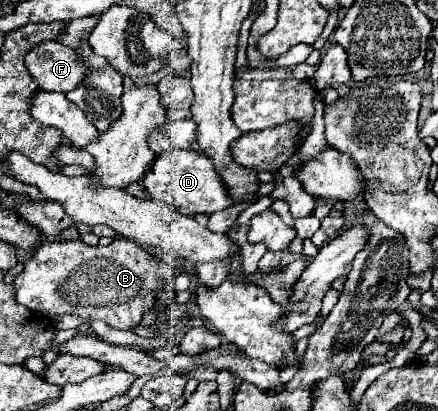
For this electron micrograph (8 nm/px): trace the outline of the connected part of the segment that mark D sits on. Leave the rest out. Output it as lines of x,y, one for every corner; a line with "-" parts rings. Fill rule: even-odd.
173,148
167,154
159,156
149,172
143,178
143,186
149,192
151,198
165,202
167,206
173,206
175,210
181,210
187,216
193,214
213,214
217,210
223,210
231,206
231,198
227,196
225,184
219,174
213,168
213,162
205,158
205,154
189,150
189,148

